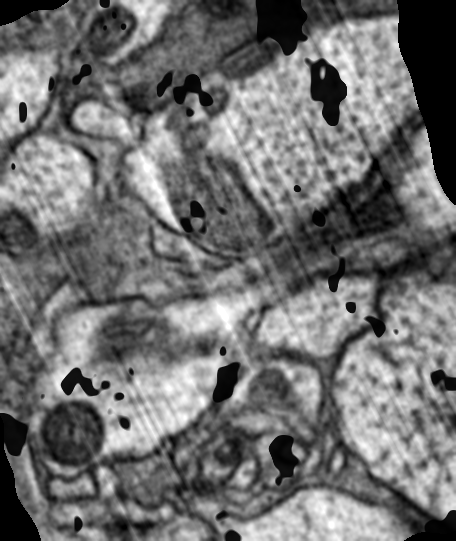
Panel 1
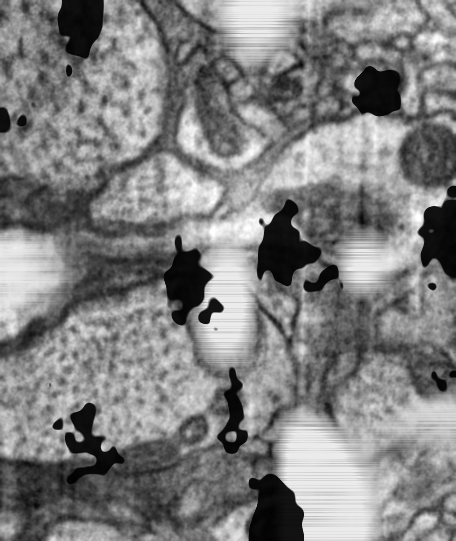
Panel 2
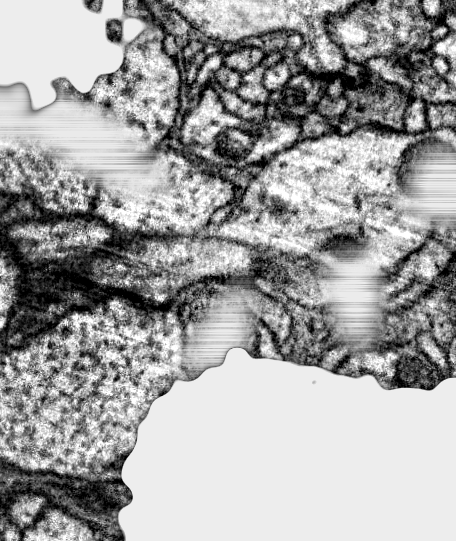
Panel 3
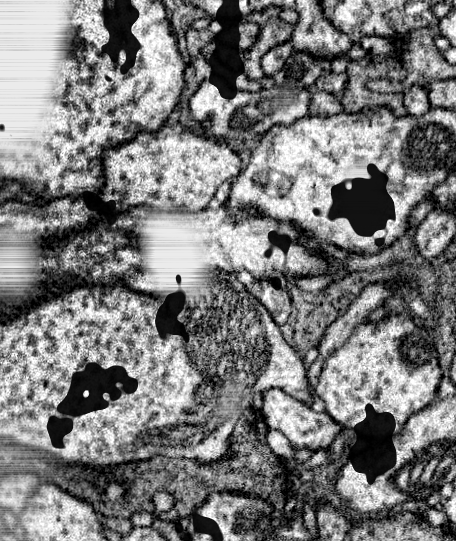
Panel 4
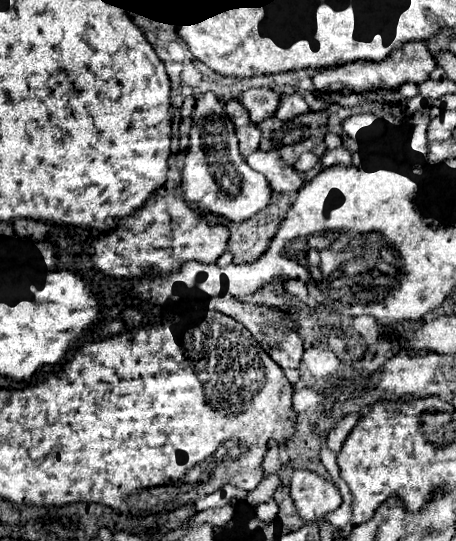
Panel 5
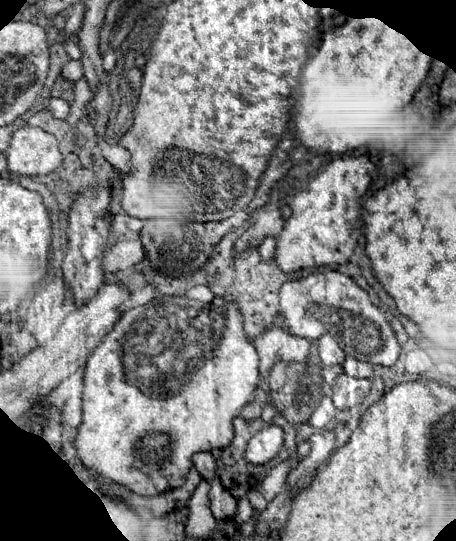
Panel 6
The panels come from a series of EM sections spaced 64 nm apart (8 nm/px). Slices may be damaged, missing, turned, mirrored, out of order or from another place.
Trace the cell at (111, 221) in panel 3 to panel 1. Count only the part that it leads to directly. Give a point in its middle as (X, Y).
(314, 319)

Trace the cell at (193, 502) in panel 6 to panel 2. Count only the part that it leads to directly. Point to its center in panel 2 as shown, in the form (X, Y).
(429, 76)

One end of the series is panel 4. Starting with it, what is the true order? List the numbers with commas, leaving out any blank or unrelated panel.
4, 3, 1, 2, 5, 6

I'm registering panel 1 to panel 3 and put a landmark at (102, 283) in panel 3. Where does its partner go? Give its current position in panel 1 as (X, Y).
(343, 217)

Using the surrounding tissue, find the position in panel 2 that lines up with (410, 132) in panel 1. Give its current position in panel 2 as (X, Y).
(16, 339)

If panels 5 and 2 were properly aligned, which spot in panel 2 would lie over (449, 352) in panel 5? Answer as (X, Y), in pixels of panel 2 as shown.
(443, 304)

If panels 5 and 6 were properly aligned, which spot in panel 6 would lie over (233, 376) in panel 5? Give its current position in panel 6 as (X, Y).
(175, 180)

